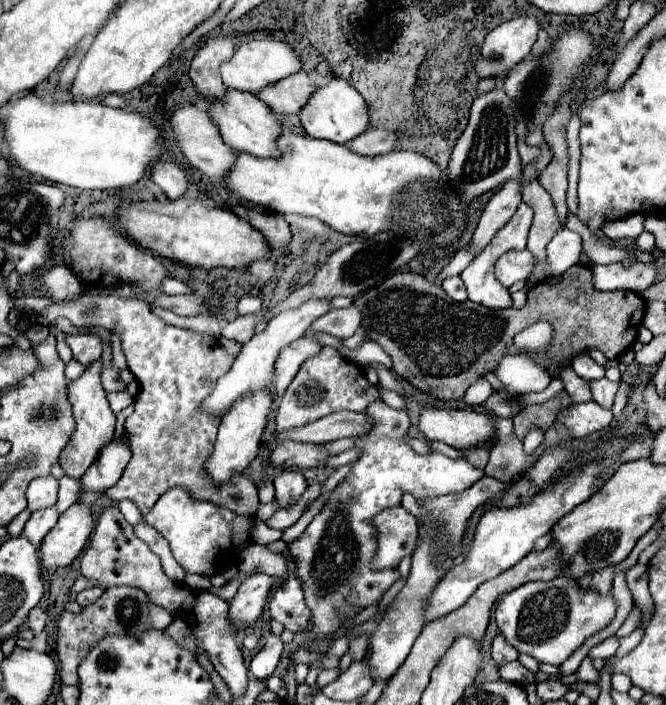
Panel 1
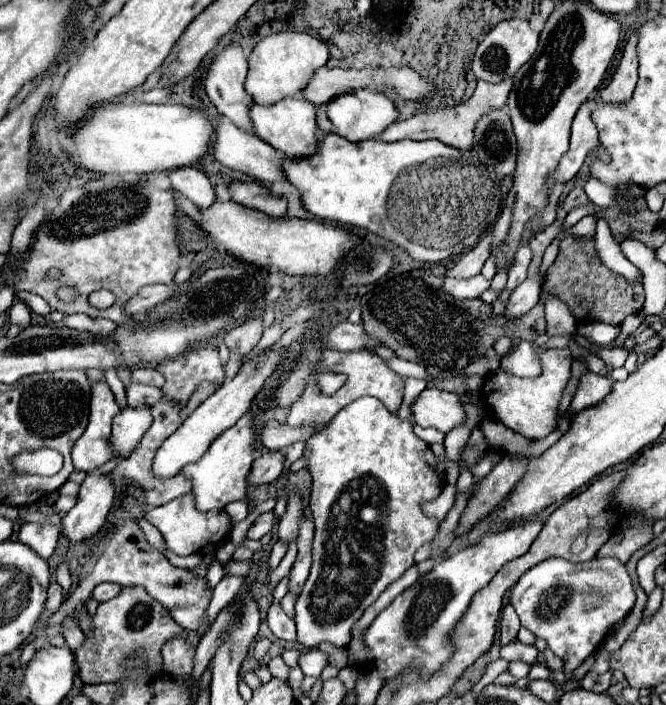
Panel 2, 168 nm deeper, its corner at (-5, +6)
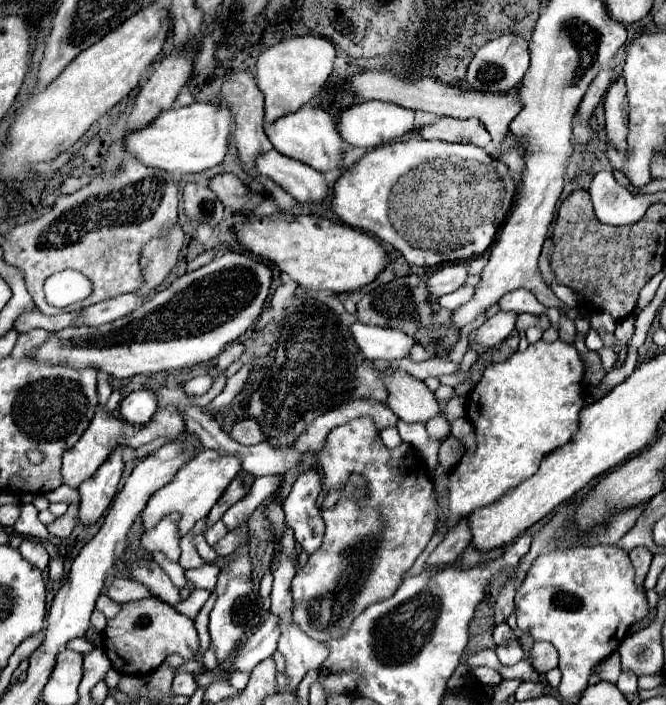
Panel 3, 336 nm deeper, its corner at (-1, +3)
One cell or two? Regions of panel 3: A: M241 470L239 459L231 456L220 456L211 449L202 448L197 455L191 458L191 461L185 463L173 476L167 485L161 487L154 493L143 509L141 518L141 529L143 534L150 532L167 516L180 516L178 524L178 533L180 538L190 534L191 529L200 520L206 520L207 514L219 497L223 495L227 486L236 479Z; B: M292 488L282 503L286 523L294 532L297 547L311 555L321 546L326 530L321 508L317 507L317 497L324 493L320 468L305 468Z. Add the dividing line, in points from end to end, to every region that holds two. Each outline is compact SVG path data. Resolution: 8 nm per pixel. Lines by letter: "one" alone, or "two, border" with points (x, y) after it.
A: one
B: one

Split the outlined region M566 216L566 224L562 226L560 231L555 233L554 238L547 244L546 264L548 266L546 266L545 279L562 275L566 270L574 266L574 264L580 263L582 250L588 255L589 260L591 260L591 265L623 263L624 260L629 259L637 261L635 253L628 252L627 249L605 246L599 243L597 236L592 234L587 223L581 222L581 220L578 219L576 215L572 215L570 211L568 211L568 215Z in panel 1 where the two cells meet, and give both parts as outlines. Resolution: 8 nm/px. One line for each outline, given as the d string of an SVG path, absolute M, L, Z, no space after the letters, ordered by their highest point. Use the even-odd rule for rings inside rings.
M568 211L568 215L566 216L567 222L564 226L580 234L583 243L583 251L588 255L589 260L591 260L591 265L623 263L624 260L629 259L637 261L635 253L628 252L627 249L605 246L599 243L597 236L592 234L587 223L581 222L581 220L578 219L576 215L572 215L570 211Z
M562 226L547 244L545 279L562 275L574 264L580 263L582 250L580 234Z

